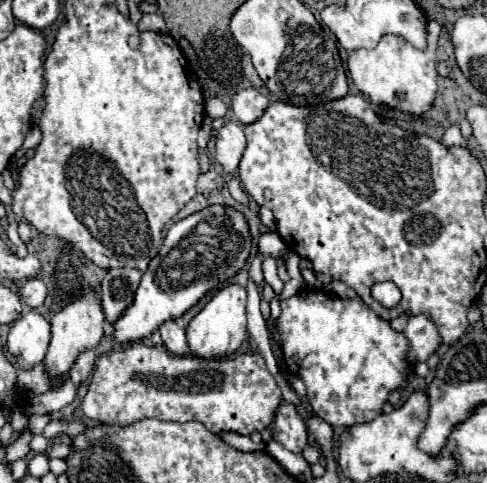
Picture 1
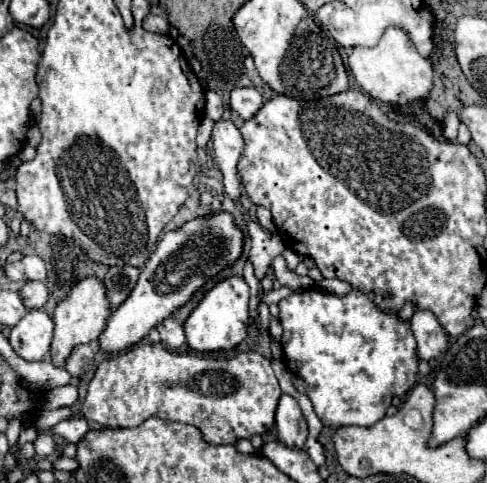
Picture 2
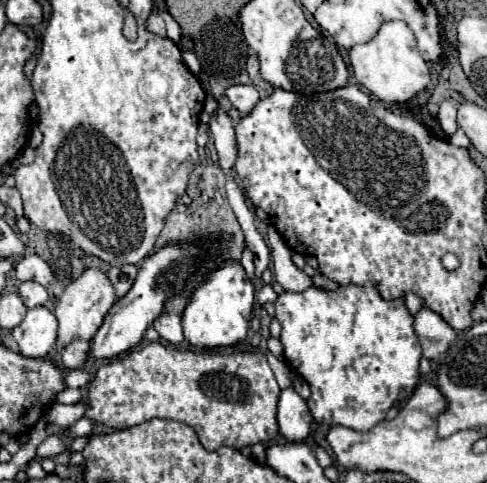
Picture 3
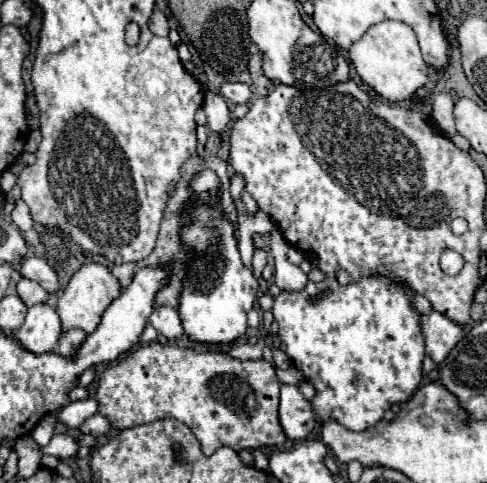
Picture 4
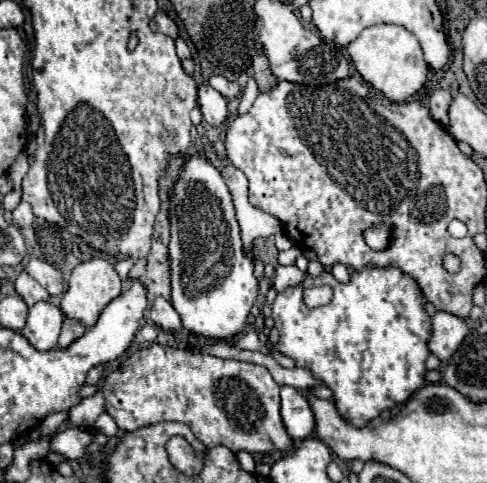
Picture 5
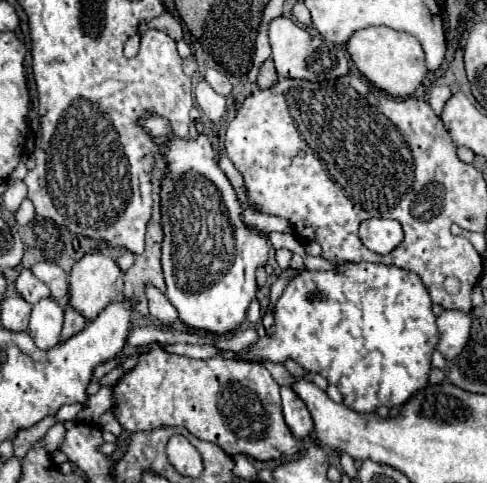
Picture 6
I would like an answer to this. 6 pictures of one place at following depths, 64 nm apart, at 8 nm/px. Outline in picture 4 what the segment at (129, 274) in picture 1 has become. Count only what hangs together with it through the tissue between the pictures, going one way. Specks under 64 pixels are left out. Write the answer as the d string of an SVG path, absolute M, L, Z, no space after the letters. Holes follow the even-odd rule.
M120 264L120 266L114 266L110 268L110 274L120 282L122 290L128 288L128 284L132 282L134 274L136 274L136 264Z

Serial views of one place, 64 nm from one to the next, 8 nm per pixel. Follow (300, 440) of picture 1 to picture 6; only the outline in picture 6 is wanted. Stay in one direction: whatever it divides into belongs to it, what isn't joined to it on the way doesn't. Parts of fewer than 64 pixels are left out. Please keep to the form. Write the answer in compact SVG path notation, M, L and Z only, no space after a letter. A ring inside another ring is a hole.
M282 386L280 392L282 392L282 412L284 412L284 420L290 432L300 440L310 436L314 422L302 398L290 386Z

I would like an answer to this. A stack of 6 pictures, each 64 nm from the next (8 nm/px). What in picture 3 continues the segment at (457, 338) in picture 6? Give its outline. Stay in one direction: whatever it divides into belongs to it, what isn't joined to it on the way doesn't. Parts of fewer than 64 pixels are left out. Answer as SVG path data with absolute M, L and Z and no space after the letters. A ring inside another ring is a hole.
M422 308L414 316L414 332L420 340L422 356L428 360L436 360L456 340L456 332L452 332L436 312L428 312L428 308Z

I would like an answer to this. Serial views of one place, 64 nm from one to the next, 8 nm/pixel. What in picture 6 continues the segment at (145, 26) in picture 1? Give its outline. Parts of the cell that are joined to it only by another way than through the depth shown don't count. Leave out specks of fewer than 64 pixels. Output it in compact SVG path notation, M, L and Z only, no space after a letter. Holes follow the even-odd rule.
M162 12L158 18L154 18L150 22L150 28L156 28L156 30L166 32L176 42L182 40L182 26L180 26L180 22L174 16L170 16L168 12Z

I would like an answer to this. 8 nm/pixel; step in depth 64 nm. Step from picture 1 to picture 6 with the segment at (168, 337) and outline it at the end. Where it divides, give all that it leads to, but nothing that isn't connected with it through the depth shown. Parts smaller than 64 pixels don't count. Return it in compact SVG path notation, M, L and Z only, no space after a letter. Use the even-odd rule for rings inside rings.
M148 286L146 296L148 296L148 306L150 306L150 316L152 318L156 318L158 322L162 322L166 326L172 326L178 320L176 308L170 304L170 300L158 288Z

